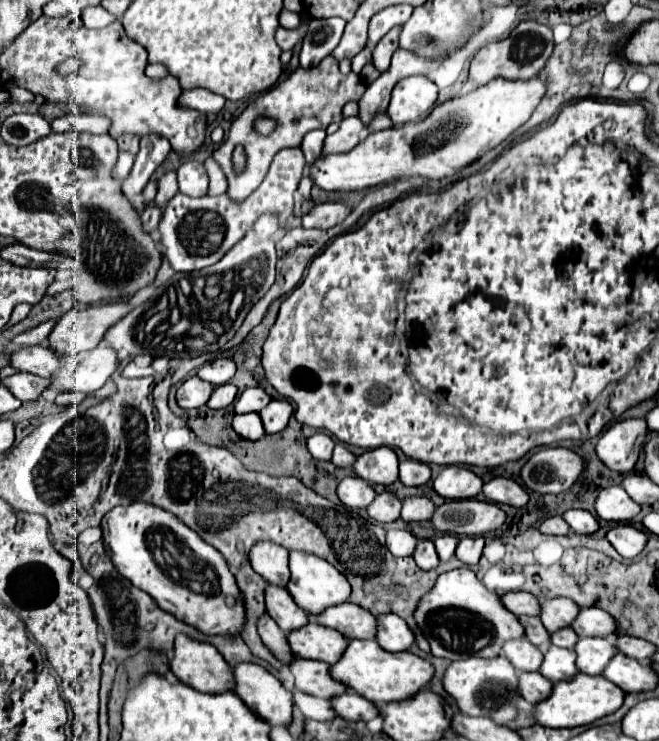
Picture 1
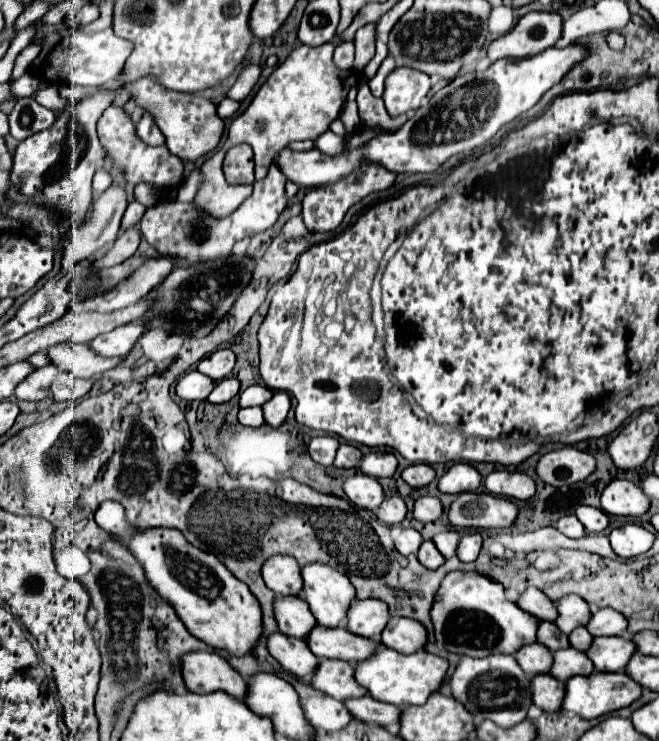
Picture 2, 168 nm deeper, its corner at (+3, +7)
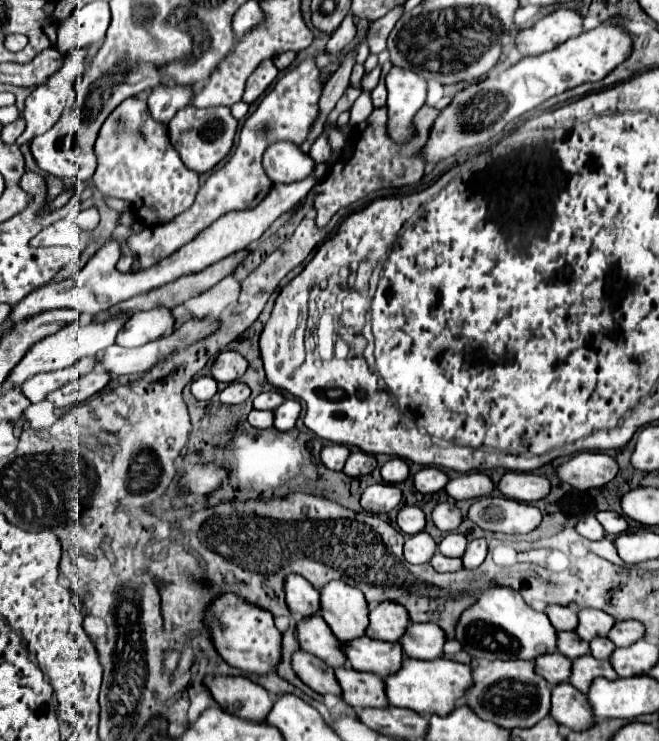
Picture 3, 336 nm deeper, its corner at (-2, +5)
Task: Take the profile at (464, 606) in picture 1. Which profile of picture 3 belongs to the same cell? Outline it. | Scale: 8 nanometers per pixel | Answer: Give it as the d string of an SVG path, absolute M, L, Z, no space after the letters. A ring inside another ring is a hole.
M511 588L483 590L479 602L461 614L455 638L467 654L485 660L535 660L537 656L557 652L557 630L553 630L547 614L533 610L521 594Z

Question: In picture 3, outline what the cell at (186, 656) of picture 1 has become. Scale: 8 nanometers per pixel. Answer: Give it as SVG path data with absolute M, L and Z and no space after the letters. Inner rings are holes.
M221 676L207 678L207 688L211 690L215 702L227 710L227 714L245 718L251 722L265 722L273 708L273 698L269 692L243 676Z

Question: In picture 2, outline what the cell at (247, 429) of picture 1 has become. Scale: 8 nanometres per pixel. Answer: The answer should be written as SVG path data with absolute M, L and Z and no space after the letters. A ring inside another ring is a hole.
M254 406L254 408L240 408L238 412L238 420L242 426L250 426L250 428L258 428L264 424L264 416L262 416L262 408Z

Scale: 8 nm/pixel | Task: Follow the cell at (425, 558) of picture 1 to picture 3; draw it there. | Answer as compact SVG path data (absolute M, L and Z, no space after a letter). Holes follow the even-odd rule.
M439 552L433 556L431 560L431 566L437 570L437 572L457 572L463 568L463 562L461 558L445 558L441 556Z

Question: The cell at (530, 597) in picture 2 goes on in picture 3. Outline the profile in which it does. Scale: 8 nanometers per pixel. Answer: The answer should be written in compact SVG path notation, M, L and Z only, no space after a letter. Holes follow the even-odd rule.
M549 606L547 608L547 616L553 624L553 628L557 632L563 632L563 630L575 630L579 626L579 618L577 618L577 612L567 608L567 606Z

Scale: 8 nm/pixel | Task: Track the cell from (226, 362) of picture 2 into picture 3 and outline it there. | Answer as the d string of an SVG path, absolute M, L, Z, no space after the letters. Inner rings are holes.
M225 350L217 356L213 368L211 368L211 376L217 380L217 382L235 382L239 380L247 370L247 360L239 354L239 352L231 352L231 350Z

